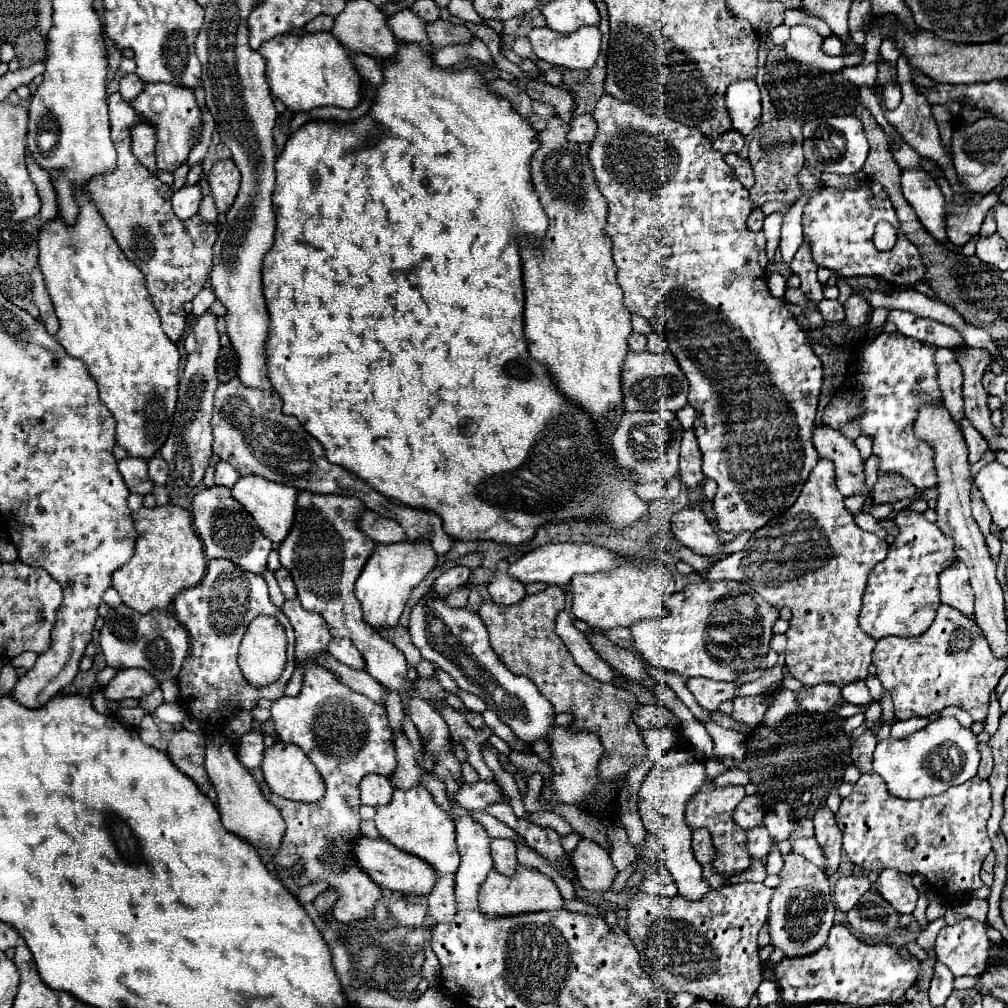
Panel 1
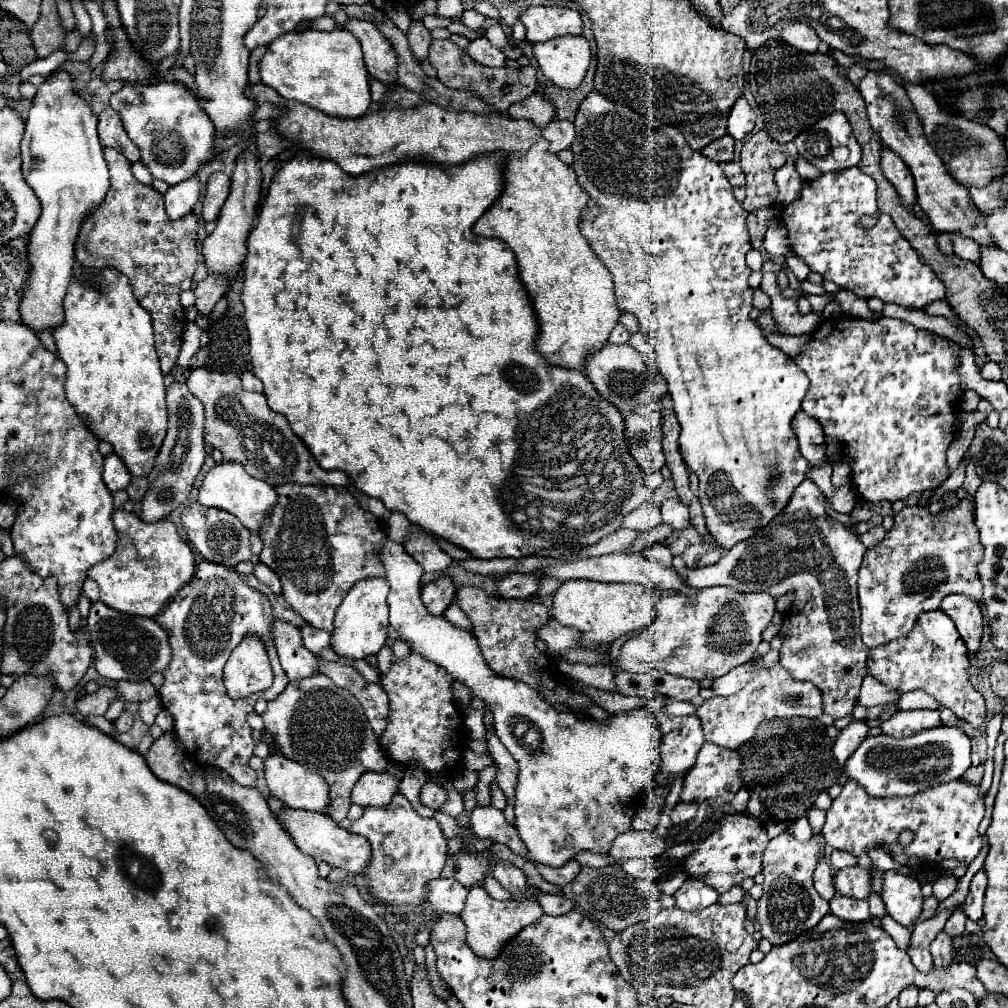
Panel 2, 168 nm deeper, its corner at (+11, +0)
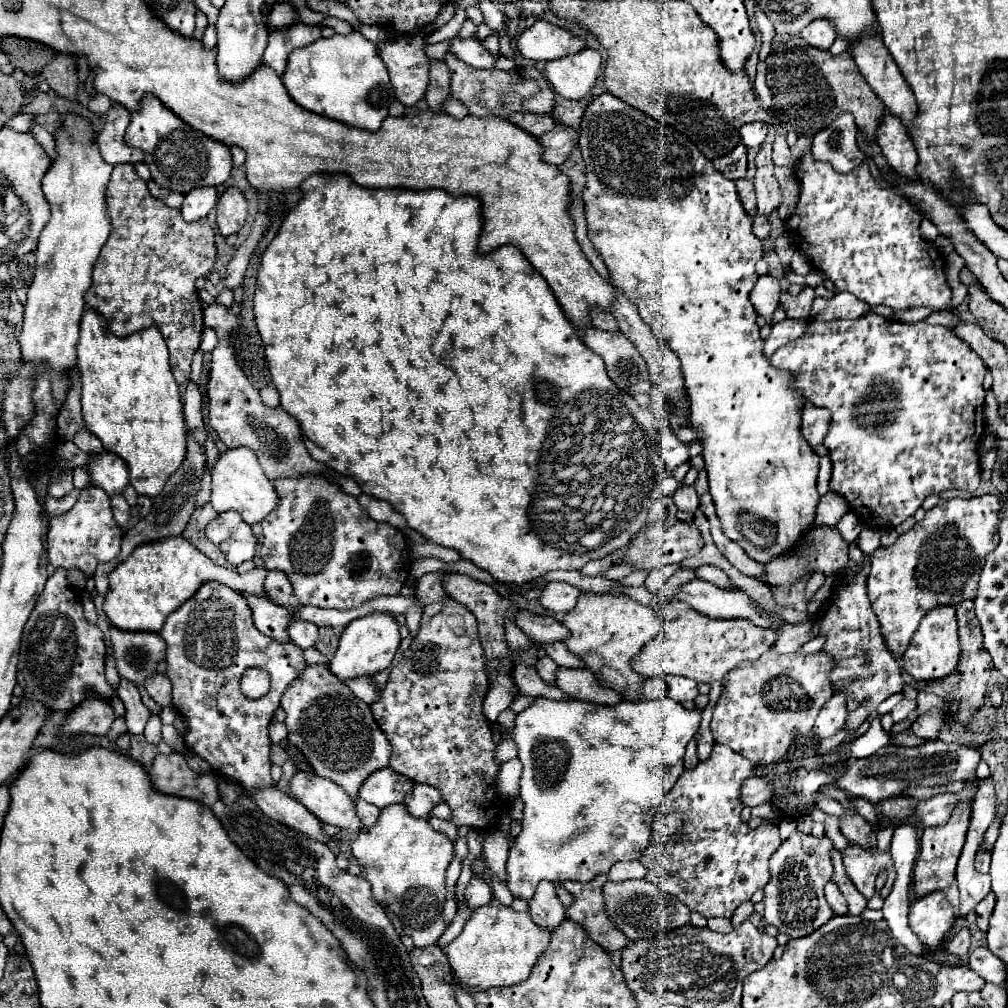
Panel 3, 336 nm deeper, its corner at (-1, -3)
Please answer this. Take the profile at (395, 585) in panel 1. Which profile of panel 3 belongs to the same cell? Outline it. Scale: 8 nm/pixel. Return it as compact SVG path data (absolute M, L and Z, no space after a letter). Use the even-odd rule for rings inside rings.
M375 612L365 618L357 618L345 626L343 636L339 640L339 648L329 662L329 670L341 682L353 680L359 676L373 676L391 666L391 660L399 648L399 642L401 642L399 624L395 622L395 618L391 614Z

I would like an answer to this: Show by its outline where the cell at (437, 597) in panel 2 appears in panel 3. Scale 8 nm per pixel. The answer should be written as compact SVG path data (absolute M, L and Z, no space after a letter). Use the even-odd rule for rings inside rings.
M445 598L443 602L423 608L419 634L413 638L401 662L391 668L381 698L371 704L373 718L391 744L389 766L413 782L435 786L441 792L441 800L451 808L449 822L457 828L469 826L479 832L489 832L489 828L503 816L501 810L507 806L505 800L499 800L501 792L497 788L497 774L501 764L495 762L497 744L493 742L489 720L483 714L487 688L485 654L479 642L475 616L463 604Z

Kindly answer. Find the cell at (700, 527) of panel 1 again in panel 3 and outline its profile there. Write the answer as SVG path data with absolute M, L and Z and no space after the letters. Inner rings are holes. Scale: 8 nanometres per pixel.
M683 484L683 486L677 488L677 492L673 494L673 502L683 512L695 512L699 508L699 496L697 496L697 492L695 492L693 486L687 486L687 484Z

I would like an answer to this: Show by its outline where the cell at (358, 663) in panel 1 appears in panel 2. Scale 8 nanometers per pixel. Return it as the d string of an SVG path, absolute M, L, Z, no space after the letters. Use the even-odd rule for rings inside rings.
M303 625L301 627L301 637L303 637L303 645L311 651L311 653L321 653L323 649L331 647L331 635L327 631L321 629L313 629L311 625Z

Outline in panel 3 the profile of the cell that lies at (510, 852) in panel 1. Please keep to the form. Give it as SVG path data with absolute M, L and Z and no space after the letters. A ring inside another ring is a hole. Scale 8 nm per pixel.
M539 882L535 896L529 900L529 914L547 932L553 932L565 920L565 906L557 898L553 882Z

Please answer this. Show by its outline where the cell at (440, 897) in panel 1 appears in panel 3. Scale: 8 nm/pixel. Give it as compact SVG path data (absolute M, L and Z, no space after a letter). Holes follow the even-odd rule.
M473 876L465 888L465 898L467 898L467 904L471 908L477 908L477 906L483 906L483 904L489 904L491 900L491 886L487 882L483 882L481 878Z

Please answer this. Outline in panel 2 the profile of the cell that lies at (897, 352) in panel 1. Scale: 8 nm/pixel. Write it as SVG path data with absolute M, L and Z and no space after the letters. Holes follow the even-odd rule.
M831 317L831 319L825 319L819 329L813 333L813 339L809 343L809 349L805 353L801 353L799 357L795 357L795 363L807 373L811 385L809 385L809 391L803 399L803 405L801 409L809 415L809 417L815 417L823 429L825 429L825 435L835 435L843 441L845 445L845 455L849 457L849 463L853 467L853 485L859 493L861 499L865 501L881 501L881 499L887 499L887 501L895 501L895 499L905 499L909 497L911 493L917 493L917 491L925 491L925 489L935 489L939 487L945 479L947 479L947 463L945 463L945 451L949 447L949 443L953 441L953 411L957 411L957 405L961 401L961 387L959 387L959 375L955 371L955 365L957 365L957 349L951 345L949 339L943 339L931 331L923 331L923 329L917 329L913 327L911 323L905 323L901 319L889 319L889 317L881 317L877 321L865 321L865 319L857 319L857 317Z

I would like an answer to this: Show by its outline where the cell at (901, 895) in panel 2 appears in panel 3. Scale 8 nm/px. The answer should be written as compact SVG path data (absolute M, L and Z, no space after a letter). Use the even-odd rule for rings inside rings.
M943 892L927 894L915 900L909 908L909 926L927 948L943 944L957 918L957 912Z

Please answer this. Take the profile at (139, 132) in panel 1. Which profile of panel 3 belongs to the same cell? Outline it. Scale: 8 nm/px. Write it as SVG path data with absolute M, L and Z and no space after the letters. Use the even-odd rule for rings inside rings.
M113 104L105 116L105 126L97 136L97 146L103 160L111 166L135 164L143 160L143 154L125 144L125 130L129 126L131 112L121 104Z

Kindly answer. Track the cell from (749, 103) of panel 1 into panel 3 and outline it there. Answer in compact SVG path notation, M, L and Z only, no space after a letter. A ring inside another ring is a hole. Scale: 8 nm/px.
M749 122L749 124L743 124L739 134L741 134L741 142L747 146L747 148L753 148L753 146L761 146L765 136L769 132L769 126L765 122Z

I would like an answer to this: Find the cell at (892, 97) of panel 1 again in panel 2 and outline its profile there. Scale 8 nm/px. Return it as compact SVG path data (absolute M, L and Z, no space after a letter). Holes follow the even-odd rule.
M869 71L863 77L859 91L865 99L867 117L869 117L869 123L873 125L873 131L881 137L881 143L885 147L889 147L891 151L895 151L905 161L905 165L911 169L911 173L915 177L915 187L917 187L917 203L929 215L933 229L941 231L941 233L961 231L963 235L975 239L981 245L991 245L993 239L991 239L989 231L985 231L985 217L981 217L973 209L969 191L963 185L955 183L955 179L947 173L941 157L929 147L929 143L923 135L923 129L921 129L919 117L913 111L913 105L907 97L905 89L901 85L897 85L883 71Z

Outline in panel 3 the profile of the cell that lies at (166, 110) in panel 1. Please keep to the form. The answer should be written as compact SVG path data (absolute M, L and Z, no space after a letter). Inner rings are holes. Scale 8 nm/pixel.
M151 94L141 100L141 110L131 114L131 124L125 132L125 142L131 148L143 150L143 162L149 166L151 178L159 186L179 194L187 194L193 188L201 186L219 186L231 174L231 150L225 144L209 140L201 132L187 126L171 110L161 106L161 102L155 100L155 96Z

